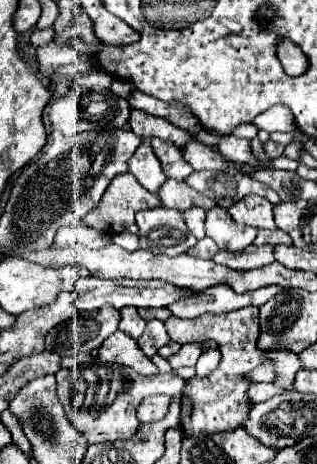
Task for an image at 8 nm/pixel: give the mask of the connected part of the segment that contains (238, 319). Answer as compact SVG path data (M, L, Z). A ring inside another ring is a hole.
M243 307L231 313L221 313L221 315L201 315L197 319L179 319L179 317L169 317L165 321L167 333L171 341L177 341L179 345L185 343L201 343L207 339L213 339L219 343L221 349L221 363L219 367L207 377L194 377L185 383L183 399L181 399L181 429L185 435L213 435L221 431L231 431L241 427L245 419L249 417L249 387L251 381L245 379L245 373L253 371L257 365L263 361L273 361L275 363L275 385L289 391L293 387L295 373L301 369L299 355L277 349L277 351L261 351L257 347L259 339L259 311L257 307Z

